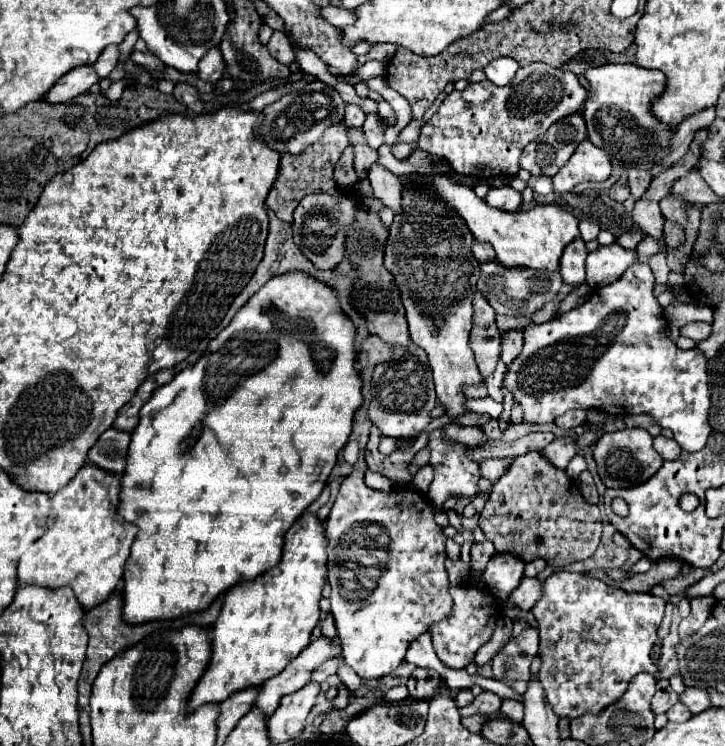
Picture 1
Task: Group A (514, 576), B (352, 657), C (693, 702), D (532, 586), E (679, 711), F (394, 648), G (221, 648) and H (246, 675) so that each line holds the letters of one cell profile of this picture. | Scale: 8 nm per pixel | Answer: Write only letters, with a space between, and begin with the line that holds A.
A
B F
C
D
E
G H

